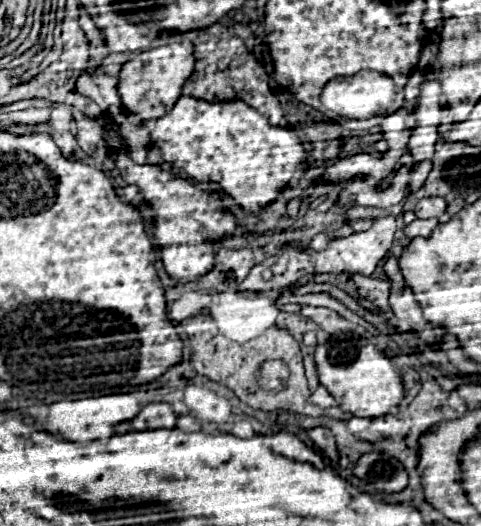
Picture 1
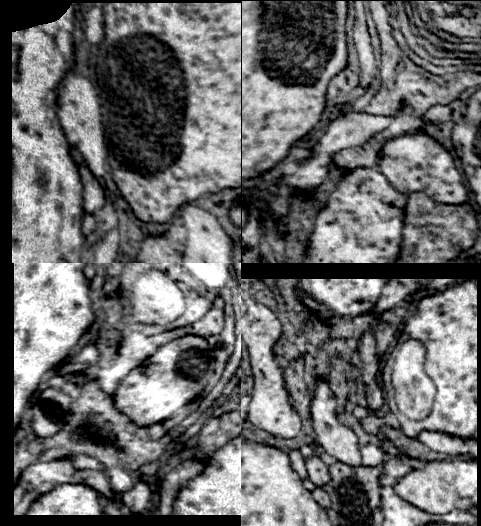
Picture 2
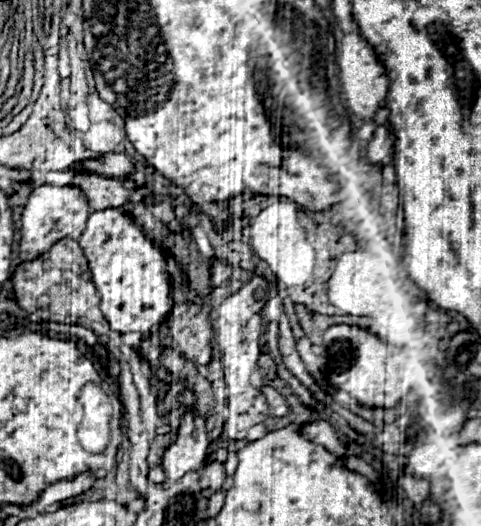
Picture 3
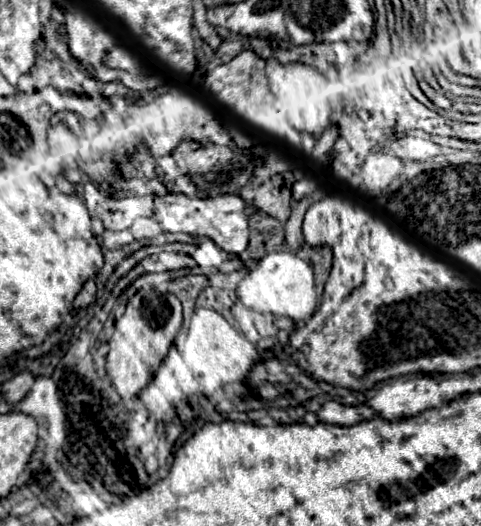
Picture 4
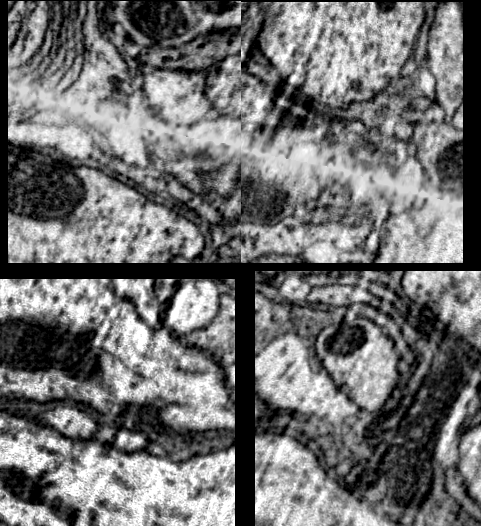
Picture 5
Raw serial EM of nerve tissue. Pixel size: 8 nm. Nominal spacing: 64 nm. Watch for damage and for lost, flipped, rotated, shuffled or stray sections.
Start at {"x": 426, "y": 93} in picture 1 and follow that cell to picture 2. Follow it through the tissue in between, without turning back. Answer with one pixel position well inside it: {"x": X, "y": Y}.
{"x": 371, "y": 454}

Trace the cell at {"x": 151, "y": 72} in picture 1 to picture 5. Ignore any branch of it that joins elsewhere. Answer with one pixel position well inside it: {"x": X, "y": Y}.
{"x": 173, "y": 94}

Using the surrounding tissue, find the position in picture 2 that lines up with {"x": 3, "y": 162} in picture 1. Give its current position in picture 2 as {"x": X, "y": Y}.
{"x": 322, "y": 21}

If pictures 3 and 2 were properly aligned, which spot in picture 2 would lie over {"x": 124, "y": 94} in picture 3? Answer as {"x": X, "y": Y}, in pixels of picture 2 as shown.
{"x": 316, "y": 66}

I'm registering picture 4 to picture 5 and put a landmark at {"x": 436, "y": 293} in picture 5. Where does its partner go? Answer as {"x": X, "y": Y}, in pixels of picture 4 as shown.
{"x": 75, "y": 274}

